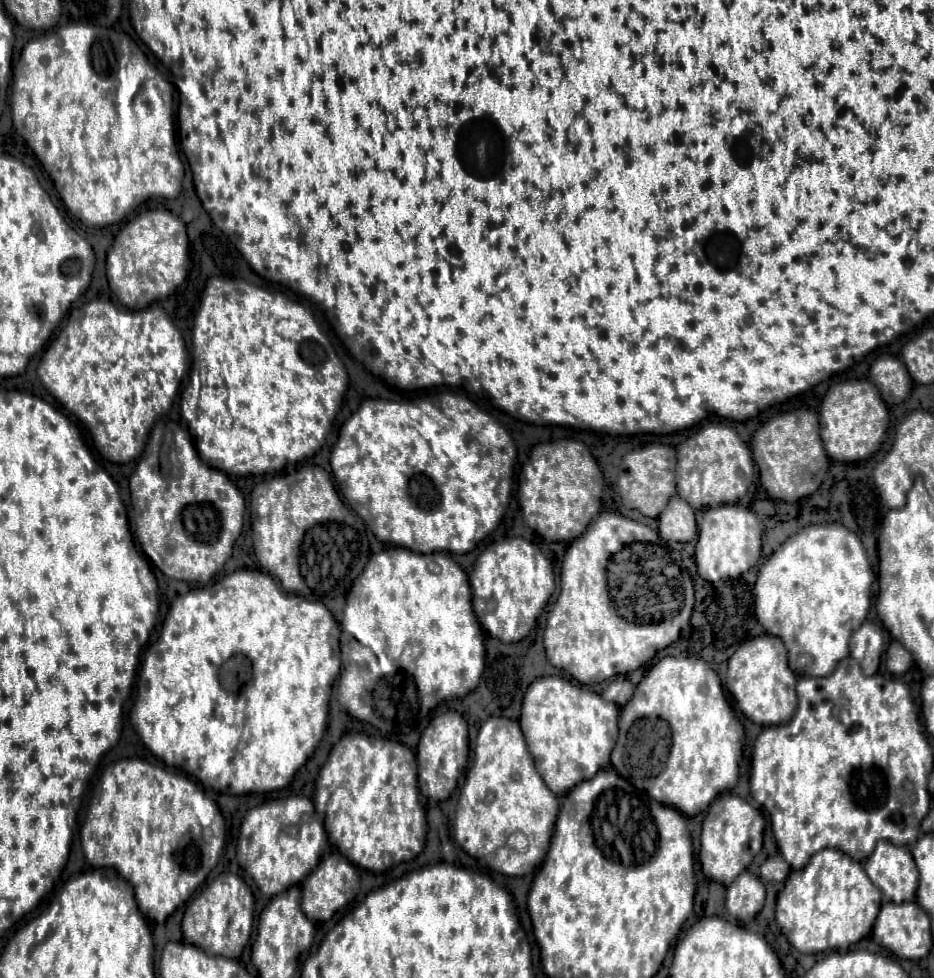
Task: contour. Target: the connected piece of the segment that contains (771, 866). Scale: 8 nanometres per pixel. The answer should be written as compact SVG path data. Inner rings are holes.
M774 855L774 857L768 857L762 865L760 865L760 877L764 881L776 881L776 883L782 883L790 873L790 865L780 857L780 855Z

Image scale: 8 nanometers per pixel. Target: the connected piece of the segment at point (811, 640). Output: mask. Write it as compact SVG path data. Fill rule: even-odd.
M840 523L806 525L760 567L754 585L756 617L768 633L784 641L794 673L826 677L848 655L850 635L867 618L873 581L866 549L854 531Z

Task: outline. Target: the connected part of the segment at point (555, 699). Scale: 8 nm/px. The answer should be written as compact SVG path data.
M540 677L526 689L522 699L520 727L522 727L528 751L534 757L536 769L552 793L564 795L576 783L590 779L592 775L596 775L596 771L610 765L610 751L618 737L618 713L620 713L620 707L616 703L608 703L598 693L584 689L580 685L574 685L572 681L566 681L562 677Z

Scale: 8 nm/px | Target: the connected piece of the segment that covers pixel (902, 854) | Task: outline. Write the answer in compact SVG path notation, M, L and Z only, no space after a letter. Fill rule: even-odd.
M880 841L876 843L874 853L866 859L864 867L870 881L882 891L884 901L914 901L918 875L908 847Z

